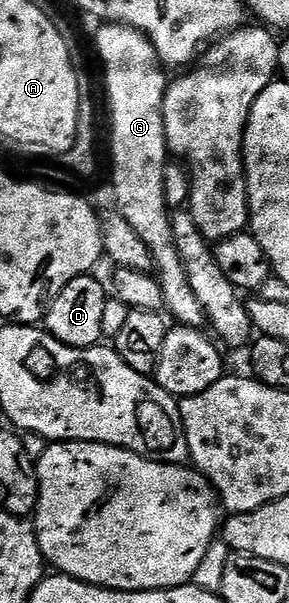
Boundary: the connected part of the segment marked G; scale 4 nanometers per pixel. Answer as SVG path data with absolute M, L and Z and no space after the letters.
M118 22L101 25L101 30L96 34L96 50L104 61L104 86L108 89L108 106L112 109L112 190L116 193L115 209L130 223L130 228L142 236L146 248L152 253L154 276L160 281L162 296L164 297L164 310L182 326L205 325L204 310L198 304L198 297L190 288L187 280L186 269L179 259L178 249L175 247L172 219L166 204L166 196L162 192L162 176L164 167L170 161L170 151L166 132L164 131L164 97L168 91L170 81L166 67L160 61L154 44L141 30L132 26L121 26Z

